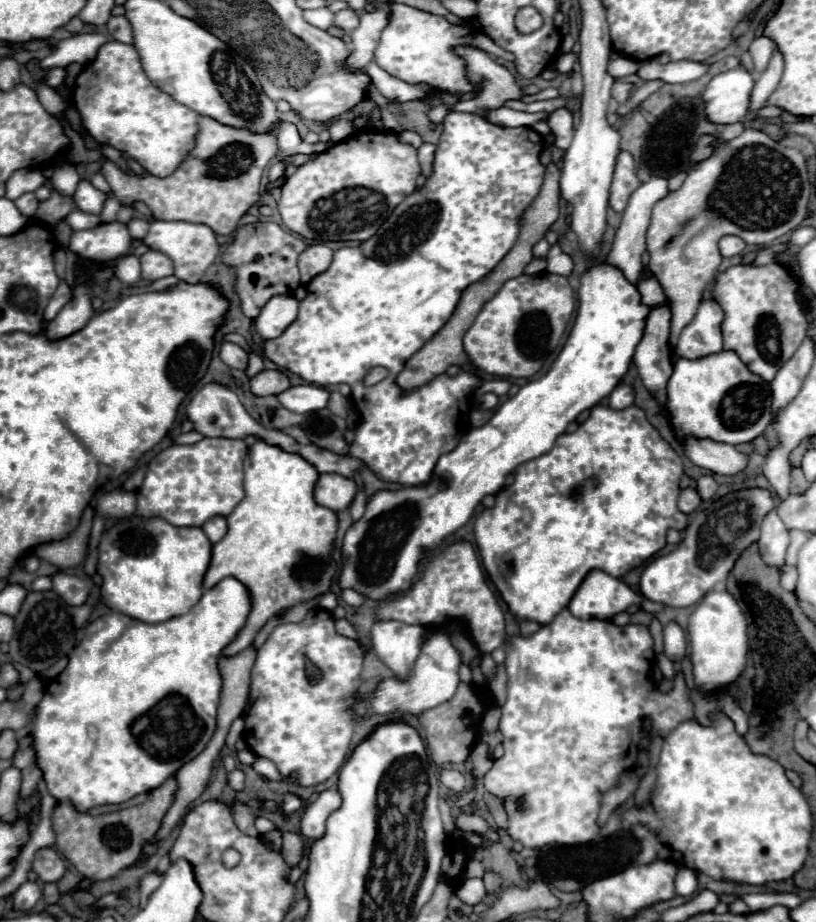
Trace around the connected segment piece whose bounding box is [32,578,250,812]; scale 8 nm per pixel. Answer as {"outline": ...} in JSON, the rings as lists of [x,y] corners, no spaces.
{"outline":[[[224,578],[214,588],[206,590],[202,600],[190,612],[176,616],[176,618],[170,618],[170,620],[160,622],[160,624],[146,624],[146,622],[134,620],[134,618],[120,614],[120,612],[110,612],[110,614],[100,616],[94,622],[90,622],[84,628],[82,642],[70,652],[70,662],[68,662],[66,670],[48,684],[46,696],[38,704],[36,720],[32,726],[34,746],[38,752],[38,766],[44,772],[48,792],[58,802],[70,800],[80,812],[86,812],[94,806],[120,804],[120,802],[130,800],[136,794],[150,792],[150,790],[158,788],[162,782],[166,782],[170,776],[174,776],[186,762],[196,758],[206,748],[212,734],[216,732],[216,708],[218,708],[220,690],[222,690],[222,676],[218,670],[218,658],[222,656],[222,650],[238,636],[238,630],[242,630],[242,626],[246,624],[248,614],[250,614],[250,592],[246,590],[246,586],[242,586],[242,582],[238,582],[238,578]]]}

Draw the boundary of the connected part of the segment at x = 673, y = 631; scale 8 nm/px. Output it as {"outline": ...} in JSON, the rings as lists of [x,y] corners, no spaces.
{"outline":[[[668,622],[664,626],[664,654],[670,660],[680,660],[686,652],[686,636],[684,630],[676,622]]]}

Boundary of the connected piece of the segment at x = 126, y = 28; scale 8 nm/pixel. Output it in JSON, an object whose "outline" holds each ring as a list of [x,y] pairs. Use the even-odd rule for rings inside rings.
{"outline":[[[112,16],[108,22],[108,32],[114,40],[124,42],[124,44],[132,44],[132,28],[124,16]]]}

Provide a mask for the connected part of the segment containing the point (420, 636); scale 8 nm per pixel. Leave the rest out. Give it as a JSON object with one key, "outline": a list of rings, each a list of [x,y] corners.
{"outline":[[[376,622],[372,632],[372,648],[376,656],[400,678],[412,670],[422,646],[426,628],[404,622]]]}

